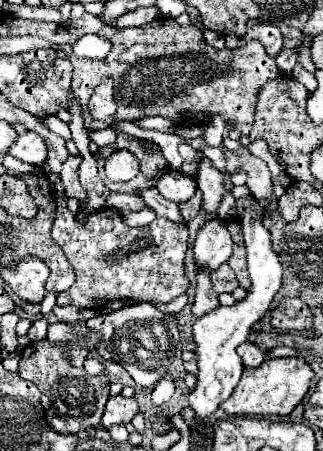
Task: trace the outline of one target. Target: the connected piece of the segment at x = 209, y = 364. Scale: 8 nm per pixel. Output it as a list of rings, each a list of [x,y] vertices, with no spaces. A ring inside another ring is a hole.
[[[245,196],[237,200],[237,214],[243,224],[243,234],[245,234],[245,246],[247,246],[247,264],[249,264],[249,276],[251,276],[251,290],[247,292],[243,302],[237,302],[235,306],[219,306],[217,310],[197,318],[193,324],[193,342],[197,344],[195,354],[197,354],[197,386],[193,392],[189,392],[189,406],[195,412],[195,426],[191,426],[193,432],[201,434],[201,428],[205,426],[205,416],[213,414],[223,400],[227,400],[241,374],[243,374],[243,362],[235,348],[243,342],[247,342],[251,326],[261,320],[263,314],[269,312],[269,304],[273,296],[277,294],[281,286],[281,264],[277,260],[277,254],[271,248],[269,232],[263,228],[263,208],[255,202],[253,196]]]

